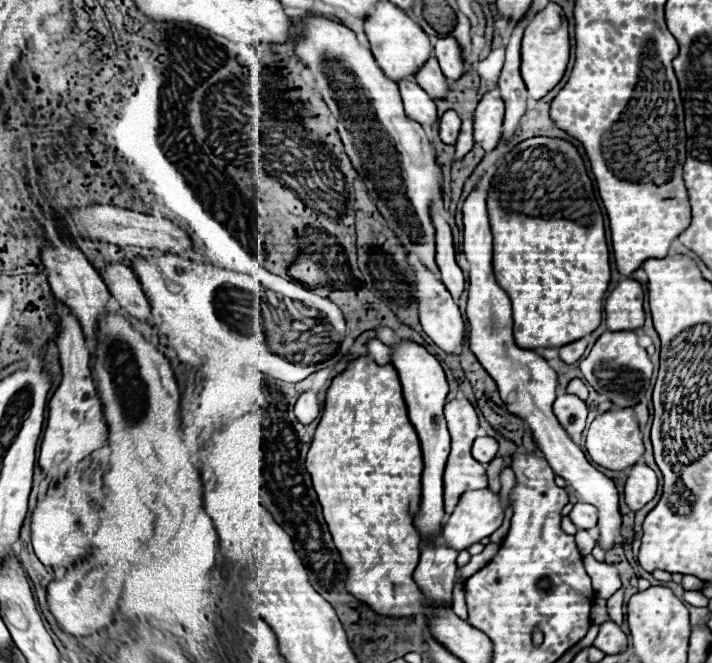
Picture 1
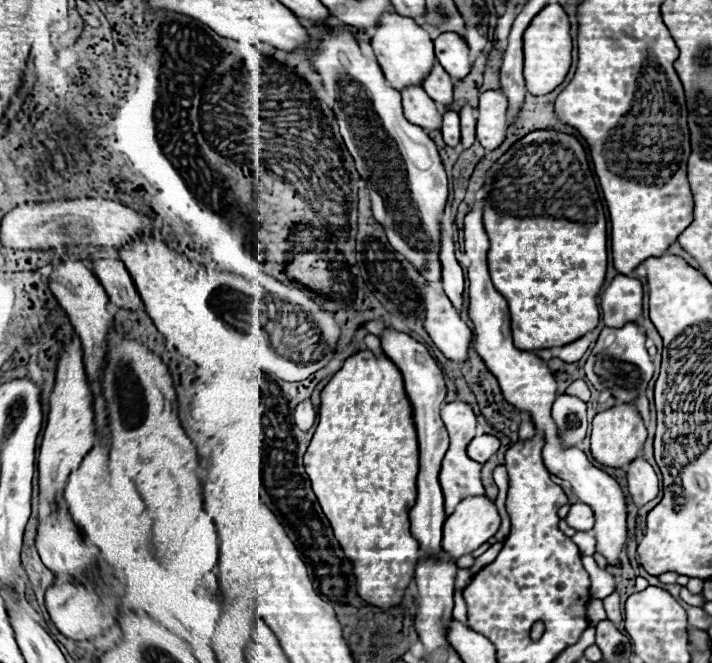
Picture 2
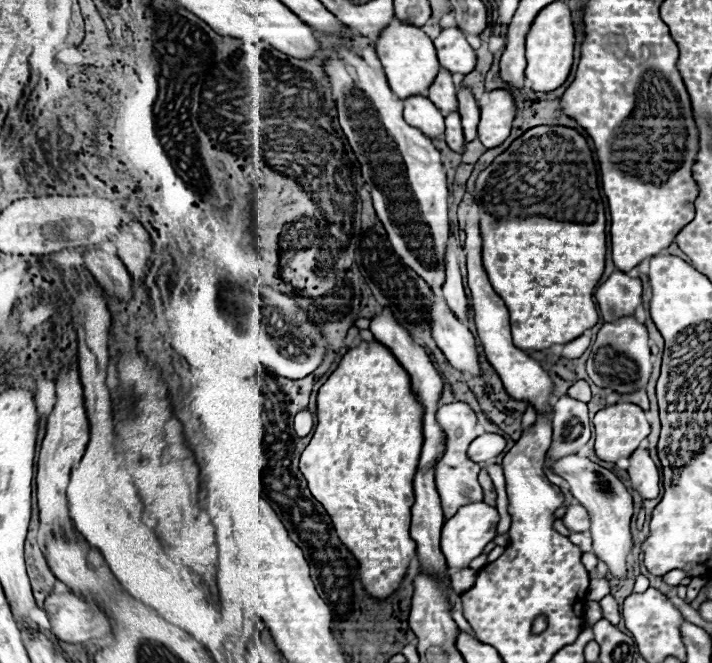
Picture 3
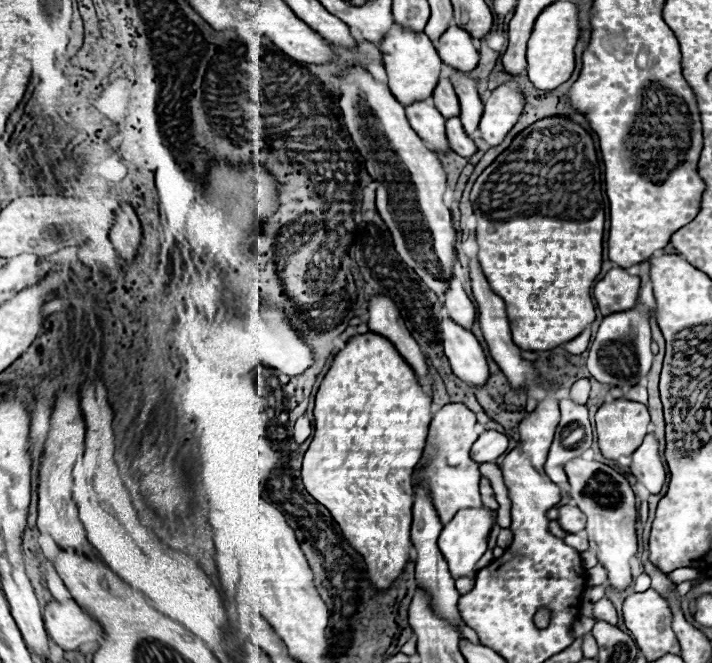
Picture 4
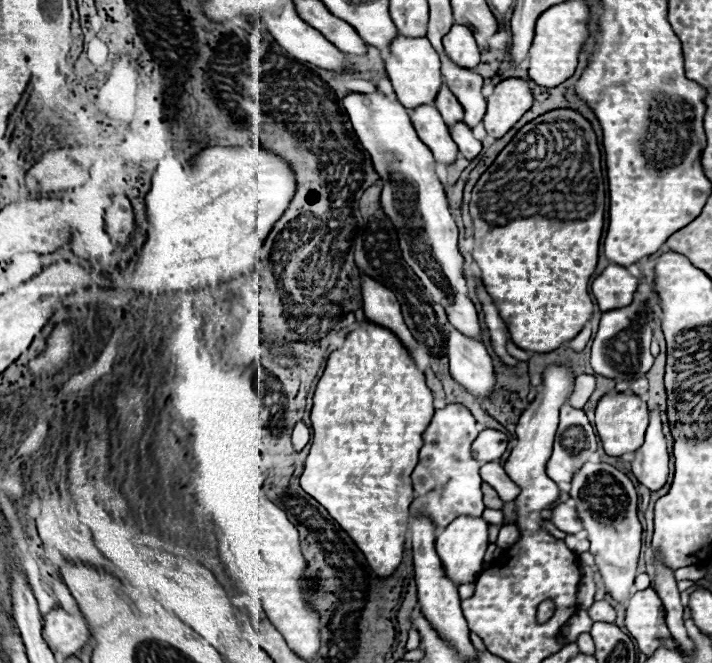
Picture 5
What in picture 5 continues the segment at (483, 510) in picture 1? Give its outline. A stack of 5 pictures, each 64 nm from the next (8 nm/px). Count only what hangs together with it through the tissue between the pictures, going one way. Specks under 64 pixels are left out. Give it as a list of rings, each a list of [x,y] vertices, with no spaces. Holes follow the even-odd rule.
[[[458,516],[436,538],[438,556],[440,556],[440,560],[442,560],[444,568],[446,568],[446,576],[454,584],[474,582],[476,580],[476,576],[482,572],[482,558],[484,558],[486,548],[488,548],[488,522],[484,518]]]

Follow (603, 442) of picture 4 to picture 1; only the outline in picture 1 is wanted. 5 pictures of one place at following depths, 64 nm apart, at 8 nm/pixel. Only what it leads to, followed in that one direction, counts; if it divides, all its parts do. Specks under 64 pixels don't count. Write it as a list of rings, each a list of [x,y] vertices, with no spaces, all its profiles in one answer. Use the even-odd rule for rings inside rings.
[[[624,408],[624,410],[610,410],[600,414],[588,430],[586,436],[586,448],[588,454],[592,456],[592,460],[608,470],[614,472],[622,472],[630,466],[634,466],[642,454],[644,454],[644,444],[642,444],[642,434],[638,428],[638,422],[634,418],[634,410],[632,408]],[[628,422],[634,422],[634,428],[628,428]]]

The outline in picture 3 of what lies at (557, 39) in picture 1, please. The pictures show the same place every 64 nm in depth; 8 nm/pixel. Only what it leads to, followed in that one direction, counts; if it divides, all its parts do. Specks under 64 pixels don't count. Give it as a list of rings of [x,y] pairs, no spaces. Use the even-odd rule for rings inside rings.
[[[552,2],[542,8],[526,34],[526,80],[534,92],[552,92],[562,86],[572,70],[572,50],[574,50],[574,26],[570,10],[564,2]]]

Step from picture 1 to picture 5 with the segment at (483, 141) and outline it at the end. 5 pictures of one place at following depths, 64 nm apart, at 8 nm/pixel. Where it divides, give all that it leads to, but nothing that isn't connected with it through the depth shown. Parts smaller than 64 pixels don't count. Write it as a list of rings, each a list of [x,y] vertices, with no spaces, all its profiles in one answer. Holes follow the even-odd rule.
[[[508,78],[504,82],[500,82],[496,88],[494,88],[494,94],[488,98],[488,110],[486,110],[486,116],[484,116],[484,130],[490,138],[498,140],[502,138],[520,118],[526,110],[530,110],[532,106],[532,94],[530,94],[530,88],[524,80],[520,78]]]

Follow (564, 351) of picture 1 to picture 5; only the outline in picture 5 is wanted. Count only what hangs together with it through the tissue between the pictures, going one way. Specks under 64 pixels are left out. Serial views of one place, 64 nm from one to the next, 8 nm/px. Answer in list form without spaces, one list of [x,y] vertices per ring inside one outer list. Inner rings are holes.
[[[586,324],[584,328],[582,328],[582,332],[576,336],[576,338],[572,338],[570,342],[568,342],[568,346],[572,348],[572,350],[576,350],[576,352],[580,352],[580,350],[584,350],[586,348],[586,344],[588,344],[588,340],[590,340],[590,324]]]

